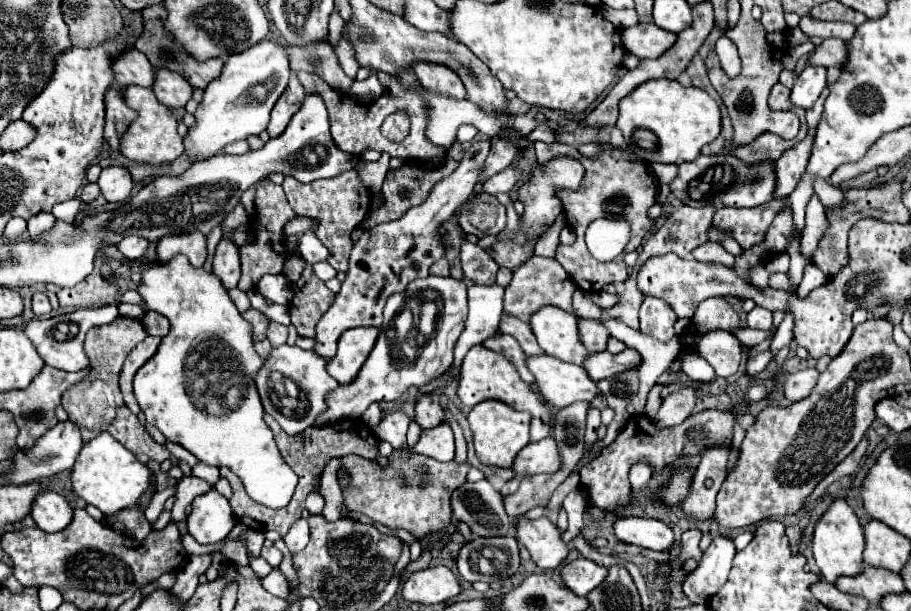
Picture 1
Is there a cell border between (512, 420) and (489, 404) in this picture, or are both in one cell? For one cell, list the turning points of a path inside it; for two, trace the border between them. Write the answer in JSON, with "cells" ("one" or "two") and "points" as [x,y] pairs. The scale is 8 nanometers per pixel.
{"cells":"one","points":[[501,410]]}

